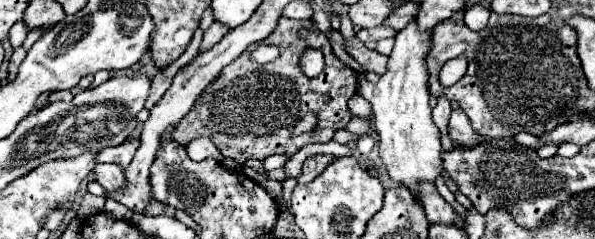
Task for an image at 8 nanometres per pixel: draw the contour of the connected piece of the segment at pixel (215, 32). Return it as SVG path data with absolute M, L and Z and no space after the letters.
M213 22L213 26L203 34L203 42L201 42L201 46L199 46L199 54L205 52L205 50L209 50L211 46L215 46L215 44L217 44L217 42L227 34L227 32L229 32L229 30L227 30L225 26Z

